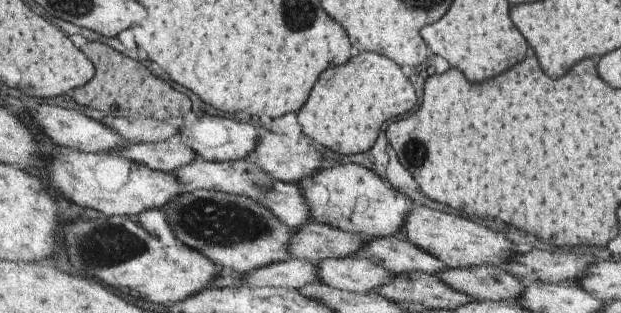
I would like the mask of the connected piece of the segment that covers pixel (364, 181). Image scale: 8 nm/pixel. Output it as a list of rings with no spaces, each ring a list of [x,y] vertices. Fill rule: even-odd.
[[[357,163],[322,168],[299,184],[310,206],[311,219],[369,239],[398,236],[414,206],[401,190],[389,187],[381,177]]]

